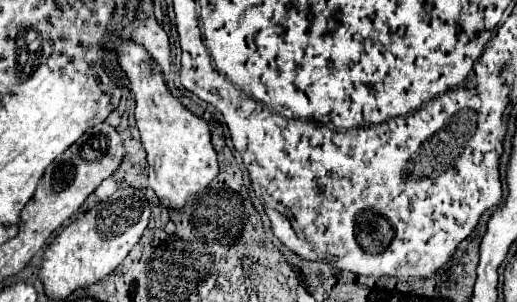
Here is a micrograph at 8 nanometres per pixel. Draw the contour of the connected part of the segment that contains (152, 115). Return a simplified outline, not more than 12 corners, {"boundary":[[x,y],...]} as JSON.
{"boundary":[[142,45],[114,47],[148,183],[178,209],[218,175],[208,123]]}

